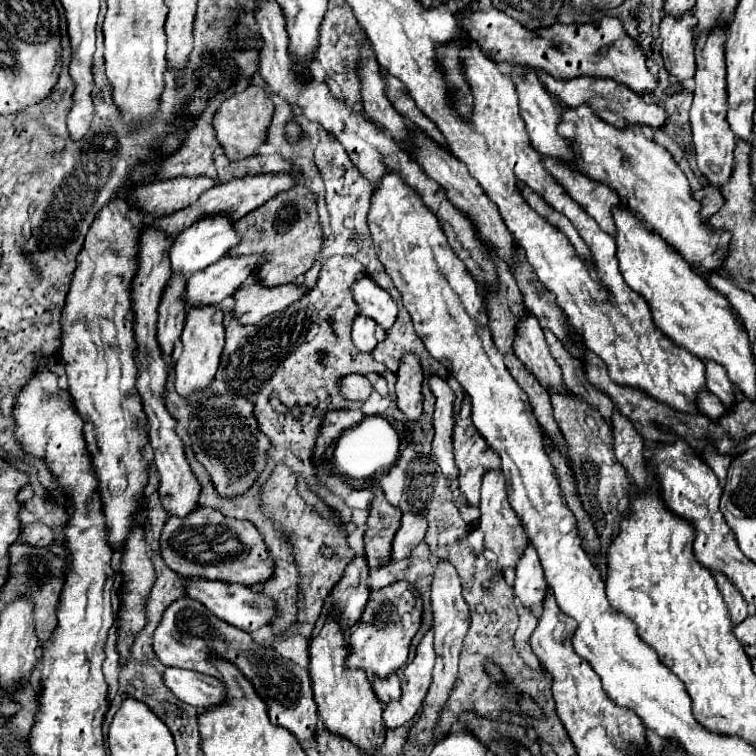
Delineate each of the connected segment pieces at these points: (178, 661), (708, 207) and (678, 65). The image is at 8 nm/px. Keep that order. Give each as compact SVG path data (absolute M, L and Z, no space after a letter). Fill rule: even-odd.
M187 596L171 602L153 634L153 650L163 666L189 668L215 678L219 678L219 672L209 662L209 656L217 654L225 660L231 660L253 682L257 694L269 706L269 718L273 724L291 730L299 738L299 742L315 740L319 718L309 672L283 658L275 648L257 644L247 632L223 622L221 618L211 614L201 602Z
M713 186L701 188L701 190L693 192L693 198L695 198L695 200L699 202L699 206L701 206L701 210L699 210L701 218L713 216L713 214L723 206L723 196L721 196L719 188L713 188Z
M687 12L683 18L665 16L659 24L661 38L661 56L665 70L677 78L679 84L695 76L695 40L691 28L695 26L695 16Z

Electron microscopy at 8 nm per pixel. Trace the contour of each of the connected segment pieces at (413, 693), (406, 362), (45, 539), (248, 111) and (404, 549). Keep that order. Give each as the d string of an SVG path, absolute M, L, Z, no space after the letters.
M433 630L421 638L417 646L417 654L413 662L409 662L403 672L399 672L401 680L401 698L397 702L389 702L383 710L383 720L387 728L397 728L407 724L417 710L431 686L431 672L435 664L435 650L433 650Z
M405 356L401 360L401 366L397 370L397 408L403 412L405 420L409 424L417 424L421 418L421 382L423 382L423 370L419 366L419 360L415 356Z
M23 524L21 540L27 544L33 544L33 546L49 546L53 540L53 532L45 524Z
M247 86L243 92L235 92L229 98L225 98L213 116L215 138L221 144L225 156L229 160L243 160L251 156L255 148L265 142L271 114L273 114L273 102L257 86Z
M403 514L401 526L391 544L391 560L401 560L411 554L411 550L423 540L427 532L427 520L417 514Z

